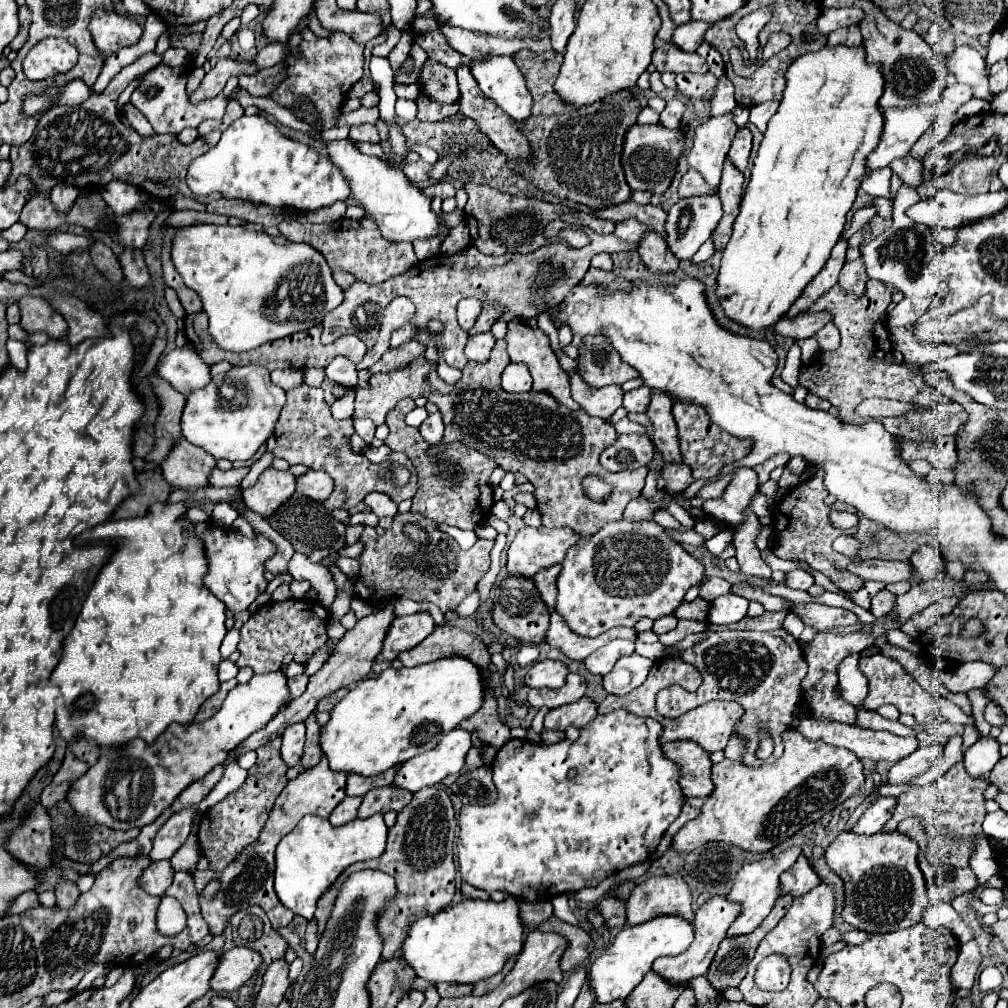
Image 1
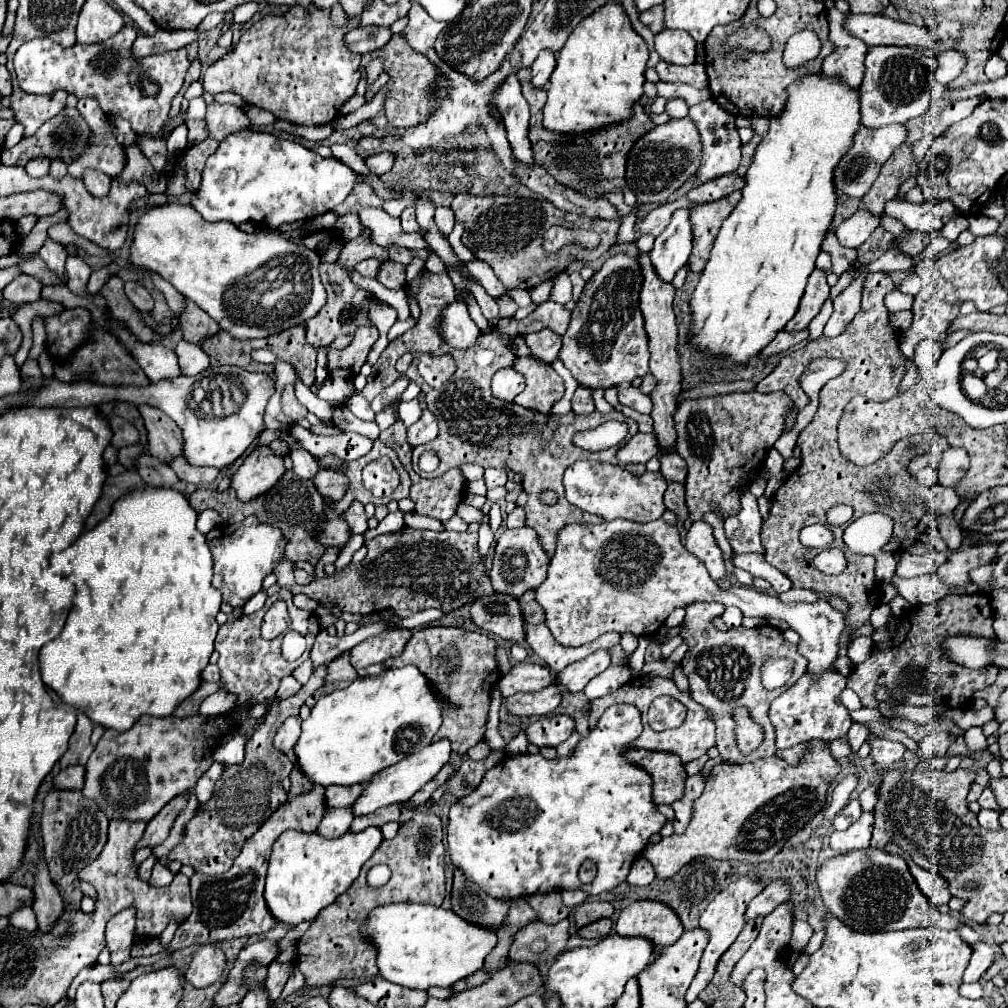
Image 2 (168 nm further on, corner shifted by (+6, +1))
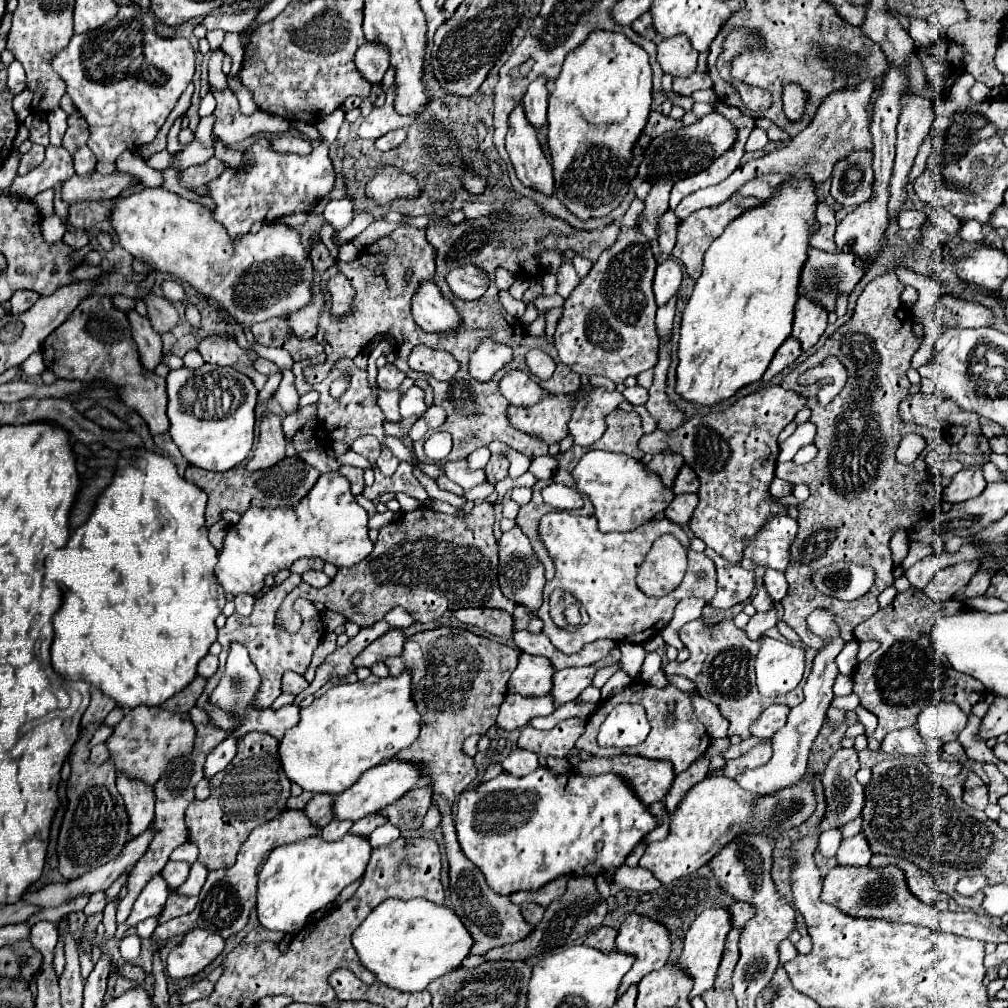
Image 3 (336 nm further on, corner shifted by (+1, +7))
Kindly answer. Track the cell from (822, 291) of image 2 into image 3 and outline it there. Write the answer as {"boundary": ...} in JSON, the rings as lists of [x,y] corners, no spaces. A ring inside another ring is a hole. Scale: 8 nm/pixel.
{"boundary":[[[801,297],[795,303],[795,319],[793,319],[791,337],[801,343],[803,351],[807,351],[819,341],[825,327],[827,327],[827,311],[811,303],[809,299]]]}

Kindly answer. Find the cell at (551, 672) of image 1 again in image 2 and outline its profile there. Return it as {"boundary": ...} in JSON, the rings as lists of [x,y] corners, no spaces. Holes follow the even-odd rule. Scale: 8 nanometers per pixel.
{"boundary":[[[522,661],[522,663],[516,663],[510,669],[510,673],[500,679],[498,685],[502,695],[510,697],[518,691],[542,691],[552,683],[554,683],[554,677],[544,665]]]}

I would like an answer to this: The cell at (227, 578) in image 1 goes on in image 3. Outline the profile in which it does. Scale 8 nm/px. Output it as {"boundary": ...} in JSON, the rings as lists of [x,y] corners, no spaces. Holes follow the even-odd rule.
{"boundary":[[[323,473],[315,487],[295,505],[291,507],[251,507],[237,525],[233,525],[225,537],[223,551],[219,553],[219,563],[215,565],[215,575],[225,593],[249,593],[257,595],[263,589],[263,581],[271,573],[279,573],[281,569],[289,569],[301,557],[319,557],[325,563],[333,563],[335,567],[353,567],[361,563],[373,551],[373,543],[367,535],[367,511],[357,503],[351,487],[343,475]]]}

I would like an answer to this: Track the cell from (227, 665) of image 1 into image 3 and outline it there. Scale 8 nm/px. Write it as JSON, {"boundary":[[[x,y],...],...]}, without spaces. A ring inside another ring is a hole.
{"boundary":[[[209,653],[209,655],[205,655],[205,657],[199,661],[197,673],[199,673],[199,675],[203,675],[203,677],[211,677],[211,675],[217,671],[217,665],[219,665],[217,657]]]}

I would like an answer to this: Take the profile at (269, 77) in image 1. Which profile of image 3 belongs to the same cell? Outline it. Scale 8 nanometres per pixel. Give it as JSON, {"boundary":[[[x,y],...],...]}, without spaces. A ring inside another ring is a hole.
{"boundary":[[[219,49],[219,51],[213,51],[213,55],[209,59],[209,83],[213,87],[227,87],[227,77],[221,71],[223,57],[225,57],[225,53]]]}

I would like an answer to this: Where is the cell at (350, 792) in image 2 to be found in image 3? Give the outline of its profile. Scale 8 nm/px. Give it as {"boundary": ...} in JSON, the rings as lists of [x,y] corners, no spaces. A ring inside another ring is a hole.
{"boundary":[[[313,795],[311,803],[305,807],[305,815],[313,825],[323,829],[331,819],[333,819],[333,805],[331,805],[333,795]]]}

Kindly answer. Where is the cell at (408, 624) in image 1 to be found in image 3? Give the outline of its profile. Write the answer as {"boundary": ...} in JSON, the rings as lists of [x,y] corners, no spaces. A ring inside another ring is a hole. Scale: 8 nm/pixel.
{"boundary":[[[391,629],[381,639],[377,639],[375,643],[371,643],[371,647],[363,649],[355,657],[353,665],[355,667],[371,667],[371,665],[375,665],[379,661],[385,661],[385,657],[399,655],[403,651],[403,643],[405,643],[405,637],[403,637],[401,629]]]}

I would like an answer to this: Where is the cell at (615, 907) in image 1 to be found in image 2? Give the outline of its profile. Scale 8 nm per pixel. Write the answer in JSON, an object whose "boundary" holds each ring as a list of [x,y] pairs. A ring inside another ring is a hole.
{"boundary":[[[602,919],[602,921],[594,921],[590,925],[584,925],[582,929],[578,929],[578,935],[580,937],[586,937],[586,939],[592,939],[592,937],[606,937],[608,933],[612,931],[612,921],[610,919]]]}

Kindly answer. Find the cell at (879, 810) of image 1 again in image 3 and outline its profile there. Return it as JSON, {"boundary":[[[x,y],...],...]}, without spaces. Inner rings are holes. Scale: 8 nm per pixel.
{"boundary":[[[859,833],[851,839],[843,839],[839,851],[837,851],[837,865],[849,865],[849,867],[865,867],[871,859],[871,849],[865,841],[865,837]]]}

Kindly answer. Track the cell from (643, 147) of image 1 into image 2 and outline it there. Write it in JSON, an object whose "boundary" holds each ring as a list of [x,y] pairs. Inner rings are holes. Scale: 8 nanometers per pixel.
{"boundary":[[[684,117],[684,119],[670,119],[664,125],[656,125],[650,129],[650,133],[642,135],[634,149],[628,155],[626,165],[626,183],[638,197],[638,203],[662,203],[672,195],[692,173],[700,167],[700,151],[702,141],[696,125]],[[640,151],[642,151],[642,163],[640,163]],[[642,165],[642,169],[638,169]]]}

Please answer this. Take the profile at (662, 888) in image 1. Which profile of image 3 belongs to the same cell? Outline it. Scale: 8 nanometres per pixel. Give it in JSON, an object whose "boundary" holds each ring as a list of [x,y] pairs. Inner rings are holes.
{"boundary":[[[631,913],[631,915],[627,915],[625,923],[623,923],[621,929],[619,929],[619,935],[617,935],[617,941],[615,941],[615,949],[635,957],[635,963],[633,963],[631,971],[623,977],[623,981],[621,981],[621,985],[619,985],[619,995],[617,995],[617,997],[621,997],[621,995],[627,991],[627,987],[637,985],[645,975],[649,975],[651,971],[661,969],[661,967],[667,963],[669,953],[671,953],[671,941],[669,941],[667,929],[665,929],[661,923]]]}

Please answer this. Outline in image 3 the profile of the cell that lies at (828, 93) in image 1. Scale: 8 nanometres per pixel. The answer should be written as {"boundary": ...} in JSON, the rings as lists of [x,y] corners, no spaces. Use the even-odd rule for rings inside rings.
{"boundary":[[[789,175],[789,179],[791,181],[781,187],[779,195],[775,195],[763,207],[745,211],[739,219],[731,221],[723,235],[715,239],[705,253],[703,273],[697,279],[683,311],[677,353],[679,365],[675,391],[681,395],[681,399],[693,405],[713,407],[715,403],[733,397],[741,387],[759,381],[769,367],[775,351],[791,335],[799,273],[807,261],[817,197],[813,193],[811,179],[793,175]]]}

